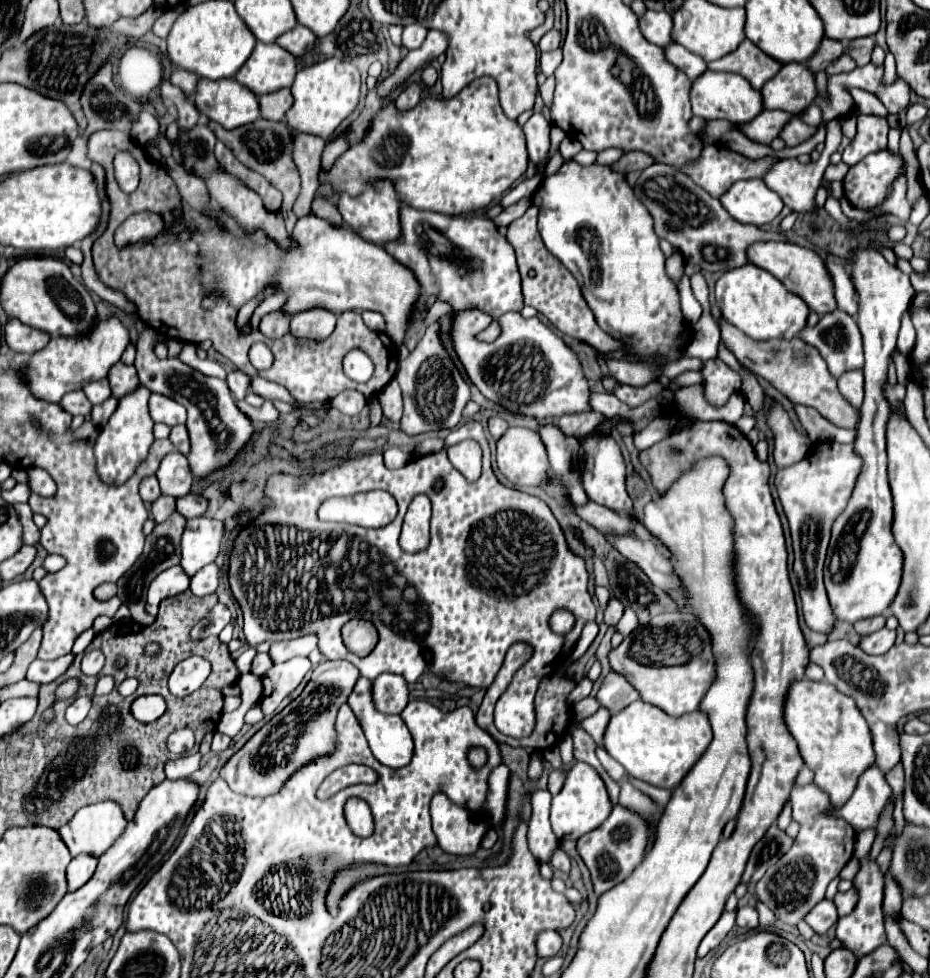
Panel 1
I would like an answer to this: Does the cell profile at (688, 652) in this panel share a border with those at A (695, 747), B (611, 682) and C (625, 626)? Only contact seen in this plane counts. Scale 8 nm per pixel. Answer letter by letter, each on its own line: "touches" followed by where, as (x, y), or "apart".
A: touches (665, 711)
B: touches (628, 681)
C: touches (632, 631)

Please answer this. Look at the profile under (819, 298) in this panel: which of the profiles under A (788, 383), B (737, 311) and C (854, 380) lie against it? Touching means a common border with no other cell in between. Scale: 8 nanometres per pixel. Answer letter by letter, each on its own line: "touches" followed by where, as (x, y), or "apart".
A: apart
B: touches (782, 284)
C: apart

